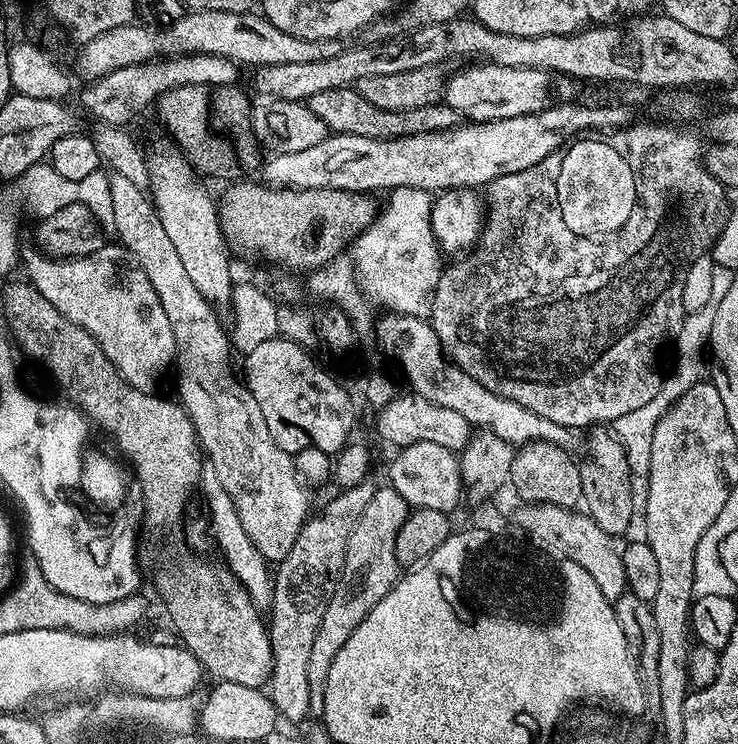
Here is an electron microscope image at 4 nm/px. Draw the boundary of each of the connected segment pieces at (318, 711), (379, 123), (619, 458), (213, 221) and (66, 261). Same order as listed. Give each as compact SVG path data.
M391 486L377 487L373 498L362 511L345 546L344 564L338 569L340 584L333 587L325 616L318 624L318 632L311 647L310 662L307 663L307 681L310 684L309 710L313 717L323 717L326 698L326 678L330 678L330 666L338 658L338 650L346 646L346 638L358 630L358 626L386 598L386 594L395 586L402 569L394 554L394 542L402 522L406 522L410 505Z
M345 86L321 90L306 100L310 110L322 118L332 134L362 134L368 138L398 138L410 134L426 134L434 130L454 128L461 123L462 117L446 103L439 102L417 109L383 109L376 106L356 91L355 87Z
M595 425L589 431L587 464L579 465L581 472L582 499L585 511L598 522L608 536L619 538L630 526L634 514L631 468L628 455L619 440L603 425Z
M169 146L161 152L156 152L153 156L147 157L149 170L150 199L156 206L158 218L162 218L162 227L166 230L166 235L170 237L170 242L174 242L174 247L178 249L178 254L182 262L186 265L186 271L190 273L190 278L194 281L194 286L198 286L202 296L209 300L214 306L231 305L232 289L234 279L232 280L232 264L228 243L224 240L224 235L220 229L220 213L218 211L217 201L212 200L212 196L199 184L198 173L191 164L188 163L188 157L175 147Z
M105 246L99 248L94 254L89 256L74 256L71 258L53 258L43 251L37 250L35 247L23 249L22 252L22 268L28 271L27 279L36 287L38 291L42 294L42 298L46 298L46 302L50 302L56 309L62 313L66 318L70 318L70 322L74 322L78 326L82 326L82 330L86 330L91 334L92 337L98 341L102 346L102 350L106 354L106 358L110 358L112 367L120 371L121 376L123 376L125 382L138 390L155 393L158 386L164 380L164 375L169 375L170 369L173 367L174 361L176 359L176 343L174 342L174 330L170 330L170 321L166 318L166 310L162 310L162 302L158 302L158 294L154 294L154 286L150 286L150 278L146 278L146 270L142 270L142 266L136 260L134 254L130 254L122 246L115 246L116 248L111 248L111 246Z

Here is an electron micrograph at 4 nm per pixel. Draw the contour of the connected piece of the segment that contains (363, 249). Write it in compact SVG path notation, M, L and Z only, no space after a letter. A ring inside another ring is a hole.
M394 188L387 196L388 205L350 244L352 260L360 271L360 288L389 313L424 318L432 311L432 295L442 271L442 249L432 233L434 196L421 188Z

